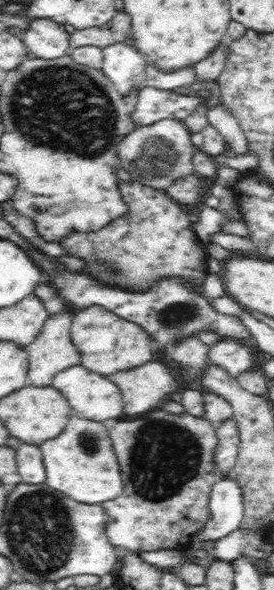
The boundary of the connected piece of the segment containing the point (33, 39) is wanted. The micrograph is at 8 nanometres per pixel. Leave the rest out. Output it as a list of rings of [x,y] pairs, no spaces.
[[[33,18],[19,34],[28,52],[39,58],[57,58],[68,53],[69,33],[62,23],[51,19]]]

